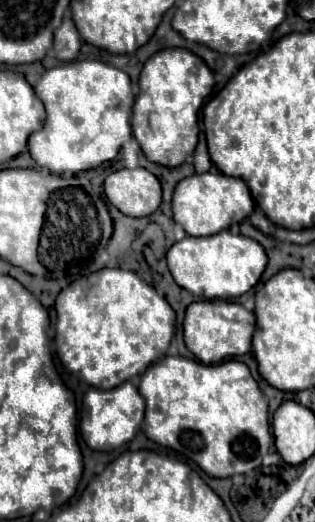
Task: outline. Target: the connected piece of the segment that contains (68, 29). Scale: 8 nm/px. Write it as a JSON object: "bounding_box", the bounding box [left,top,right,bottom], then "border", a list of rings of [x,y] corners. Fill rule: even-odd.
{"bounding_box":[54,16,82,60],"border":[[[70,16],[62,20],[62,26],[54,32],[54,52],[58,60],[74,60],[80,52],[82,40]]]}

